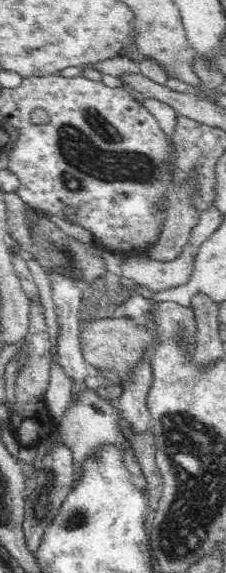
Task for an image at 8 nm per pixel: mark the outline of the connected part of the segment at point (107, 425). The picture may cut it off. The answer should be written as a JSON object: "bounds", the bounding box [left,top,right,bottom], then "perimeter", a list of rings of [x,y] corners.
{"bounds":[58,389,120,479],"perimeter":[[[91,389],[87,393],[81,393],[79,401],[74,405],[69,404],[68,408],[69,411],[65,414],[62,424],[58,427],[64,441],[73,450],[73,456],[75,456],[75,479],[78,479],[84,459],[87,459],[97,447],[117,443],[120,440],[119,435],[117,435],[118,418],[112,403],[101,401],[97,393]]]}

